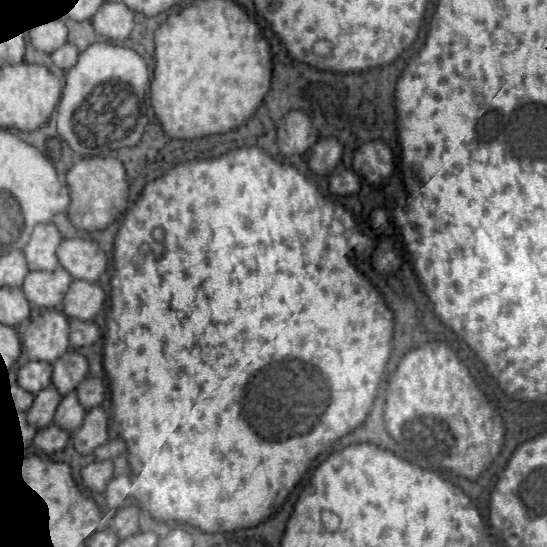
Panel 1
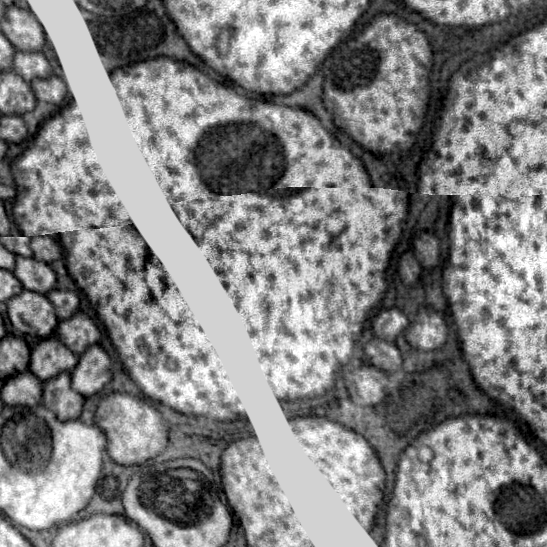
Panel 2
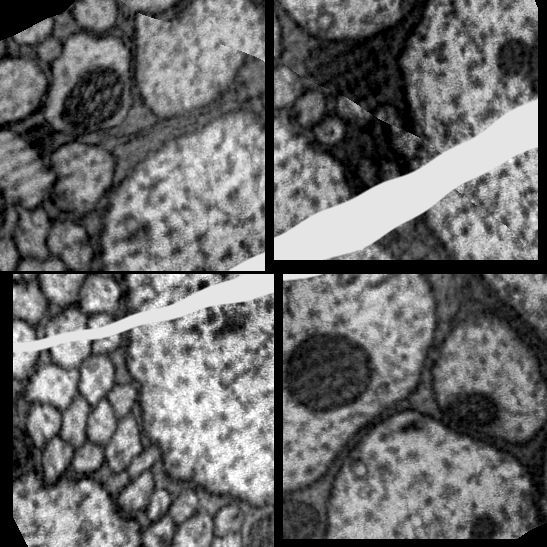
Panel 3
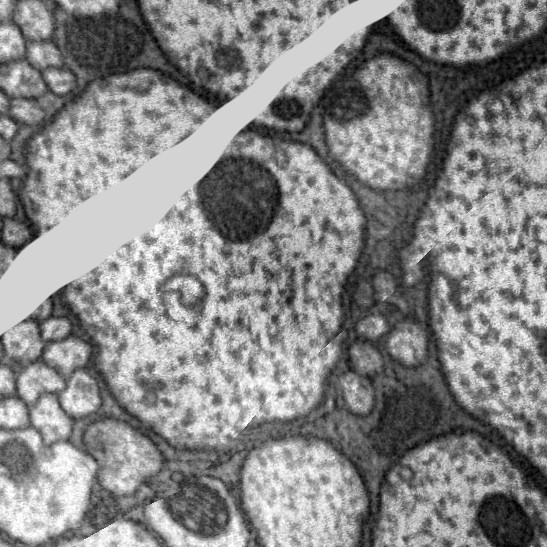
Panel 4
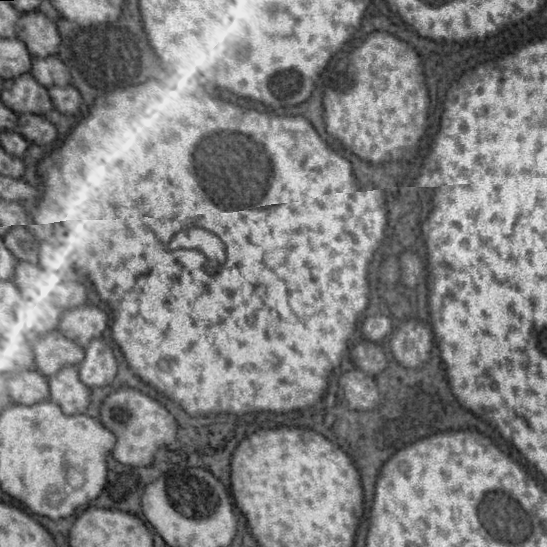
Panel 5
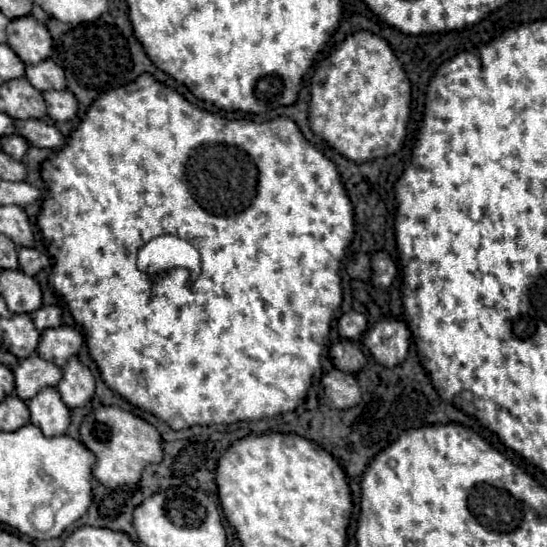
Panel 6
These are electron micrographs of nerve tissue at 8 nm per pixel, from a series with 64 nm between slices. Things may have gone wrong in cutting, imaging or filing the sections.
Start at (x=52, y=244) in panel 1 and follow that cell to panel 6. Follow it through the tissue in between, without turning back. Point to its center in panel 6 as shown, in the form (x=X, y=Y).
(x=47, y=411)

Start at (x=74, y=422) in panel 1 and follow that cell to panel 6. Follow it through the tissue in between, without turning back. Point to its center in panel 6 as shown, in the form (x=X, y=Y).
(x=2, y=251)

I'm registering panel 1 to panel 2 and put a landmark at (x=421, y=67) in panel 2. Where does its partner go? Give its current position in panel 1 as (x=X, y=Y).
(x=485, y=410)

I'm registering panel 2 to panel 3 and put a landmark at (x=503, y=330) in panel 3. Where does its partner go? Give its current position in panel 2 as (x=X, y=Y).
(x=417, y=131)

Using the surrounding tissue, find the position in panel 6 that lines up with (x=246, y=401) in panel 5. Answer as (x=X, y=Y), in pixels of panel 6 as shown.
(x=228, y=407)

